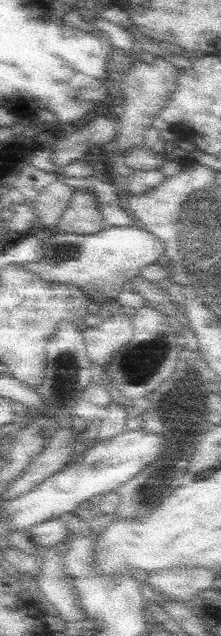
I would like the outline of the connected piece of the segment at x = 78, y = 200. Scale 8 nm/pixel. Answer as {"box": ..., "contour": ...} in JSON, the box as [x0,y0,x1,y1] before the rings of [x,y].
{"box":[56,188,103,235],"contour":[[[90,188],[75,189],[56,230],[63,234],[91,235],[101,229],[103,213],[96,194]]]}

